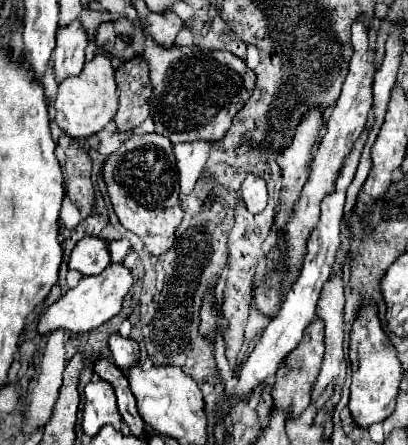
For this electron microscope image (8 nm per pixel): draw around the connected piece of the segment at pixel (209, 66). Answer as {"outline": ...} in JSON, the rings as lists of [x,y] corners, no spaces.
{"outline":[[[127,19],[101,23],[95,33],[95,45],[123,61],[141,55],[141,51],[145,53],[145,61],[151,67],[151,85],[155,89],[155,97],[151,99],[155,127],[157,133],[165,135],[171,143],[197,139],[219,141],[229,131],[235,113],[245,107],[257,81],[257,75],[245,65],[245,61],[229,51],[207,51],[179,45],[165,49]]]}

